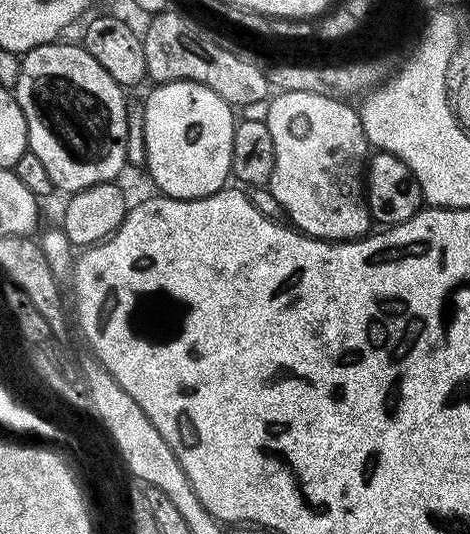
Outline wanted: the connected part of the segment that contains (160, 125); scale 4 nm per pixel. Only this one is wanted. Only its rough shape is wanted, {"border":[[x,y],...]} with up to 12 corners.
{"border":[[198,82],[152,87],[145,166],[166,198],[231,178],[234,107]]}

